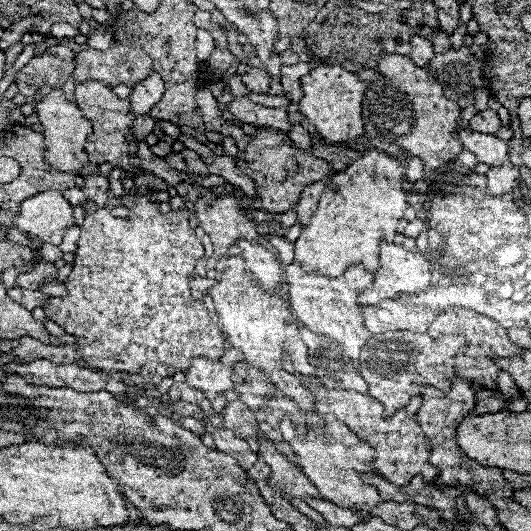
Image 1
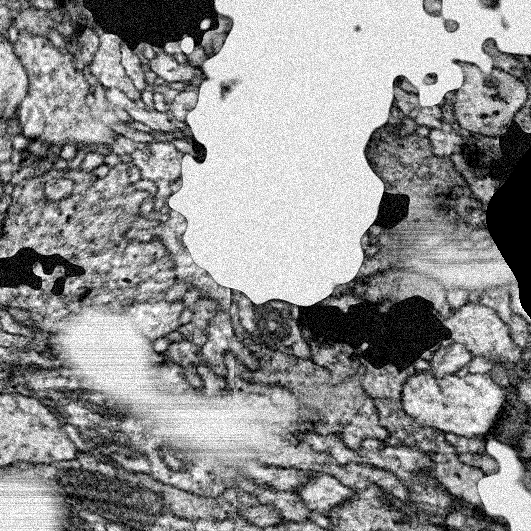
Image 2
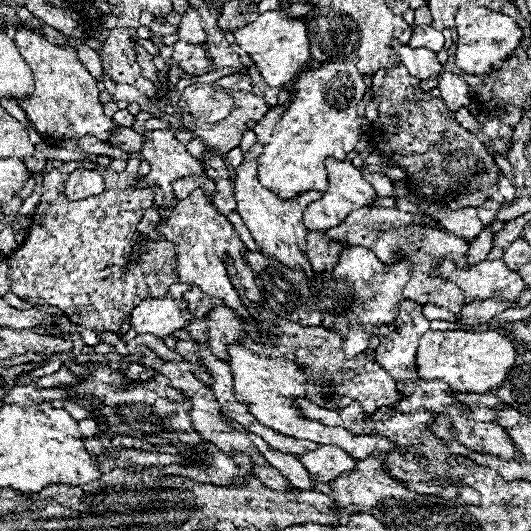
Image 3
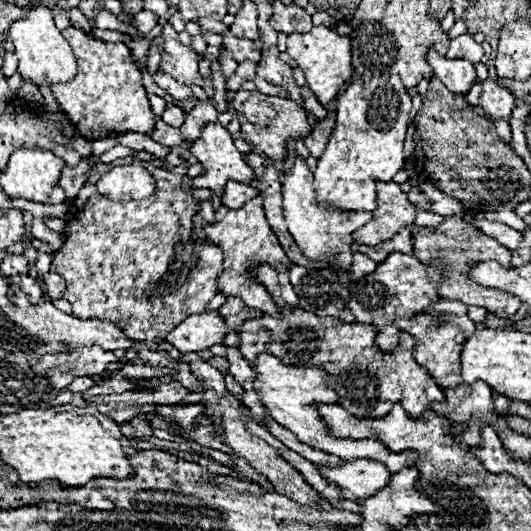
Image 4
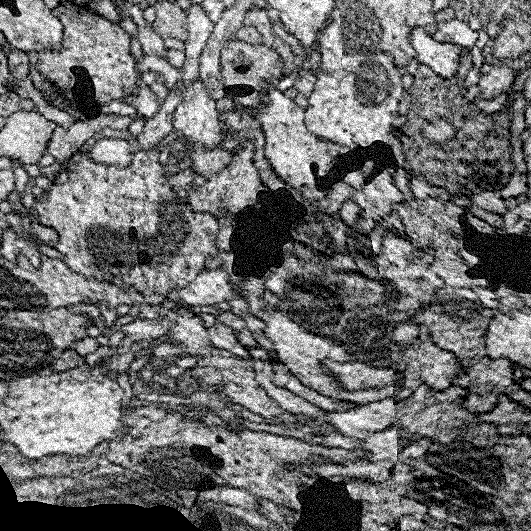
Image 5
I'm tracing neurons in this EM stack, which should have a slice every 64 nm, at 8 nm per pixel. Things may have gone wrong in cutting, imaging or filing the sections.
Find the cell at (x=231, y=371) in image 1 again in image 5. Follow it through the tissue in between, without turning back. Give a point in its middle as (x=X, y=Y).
(x=212, y=287)

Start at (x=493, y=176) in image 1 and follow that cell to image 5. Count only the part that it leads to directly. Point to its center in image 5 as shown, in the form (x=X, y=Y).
(x=492, y=80)

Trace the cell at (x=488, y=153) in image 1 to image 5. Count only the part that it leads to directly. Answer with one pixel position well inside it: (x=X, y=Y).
(x=442, y=58)

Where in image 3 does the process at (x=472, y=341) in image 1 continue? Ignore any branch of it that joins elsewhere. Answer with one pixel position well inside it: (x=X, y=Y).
(x=424, y=243)

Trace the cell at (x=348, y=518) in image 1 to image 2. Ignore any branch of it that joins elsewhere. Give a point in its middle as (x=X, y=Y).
(x=285, y=480)

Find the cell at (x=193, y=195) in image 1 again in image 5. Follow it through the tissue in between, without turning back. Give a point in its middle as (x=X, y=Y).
(x=142, y=101)

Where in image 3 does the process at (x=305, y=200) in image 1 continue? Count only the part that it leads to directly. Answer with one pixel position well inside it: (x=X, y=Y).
(x=263, y=128)

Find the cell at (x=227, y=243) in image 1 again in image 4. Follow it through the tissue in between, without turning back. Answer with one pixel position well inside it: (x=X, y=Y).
(x=222, y=162)

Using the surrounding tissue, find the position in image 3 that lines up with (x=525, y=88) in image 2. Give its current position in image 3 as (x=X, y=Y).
(x=524, y=32)

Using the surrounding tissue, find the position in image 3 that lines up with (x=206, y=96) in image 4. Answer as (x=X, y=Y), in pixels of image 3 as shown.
(x=154, y=96)

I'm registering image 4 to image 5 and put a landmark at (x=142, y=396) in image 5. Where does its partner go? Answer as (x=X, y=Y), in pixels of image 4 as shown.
(x=137, y=437)

